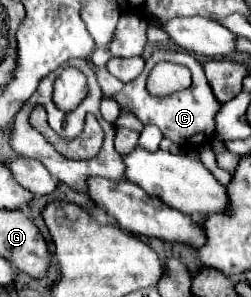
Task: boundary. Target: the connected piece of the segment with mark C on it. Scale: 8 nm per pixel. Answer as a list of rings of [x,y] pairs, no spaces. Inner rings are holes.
[[[154,49],[152,55],[146,59],[146,69],[142,71],[142,75],[130,83],[120,83],[116,77],[112,77],[106,69],[98,69],[94,67],[96,71],[96,77],[102,85],[102,91],[104,91],[104,97],[114,97],[120,105],[130,105],[138,119],[146,125],[156,125],[162,135],[182,147],[194,147],[194,145],[202,145],[206,141],[210,141],[216,133],[216,111],[220,111],[220,101],[216,99],[216,95],[212,95],[212,89],[206,81],[206,75],[204,75],[204,69],[202,69],[202,63],[188,51],[176,51],[176,49]],[[160,61],[172,61],[172,63],[180,63],[180,65],[188,65],[192,75],[194,75],[194,83],[188,91],[182,91],[182,93],[176,93],[176,95],[168,95],[168,97],[154,97],[148,93],[146,89],[146,77],[150,73],[150,69],[160,63]]]

